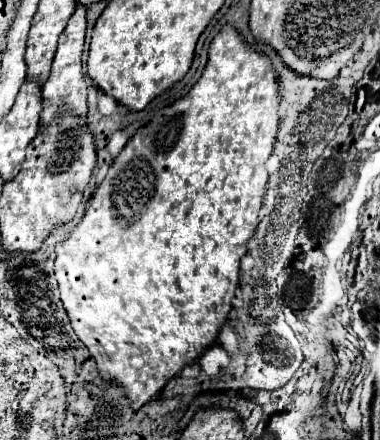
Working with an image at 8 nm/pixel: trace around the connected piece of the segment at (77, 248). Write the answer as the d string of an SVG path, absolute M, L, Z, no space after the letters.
M231 24L223 26L209 46L209 58L197 84L183 98L159 110L155 120L141 126L135 132L135 136L129 138L121 154L109 166L105 180L99 184L97 192L89 200L89 208L85 210L81 222L63 242L55 246L55 278L59 282L61 302L69 314L71 326L79 340L89 348L91 356L99 366L101 376L121 384L127 390L133 410L139 410L145 402L149 402L185 364L199 358L203 350L207 350L217 340L217 332L227 320L227 314L231 310L231 298L235 296L239 280L239 260L247 252L247 242L257 226L257 214L263 202L263 192L257 192L257 170L267 170L265 162L273 150L277 126L279 82L271 58L263 52L257 52L253 46L245 44L243 36Z

